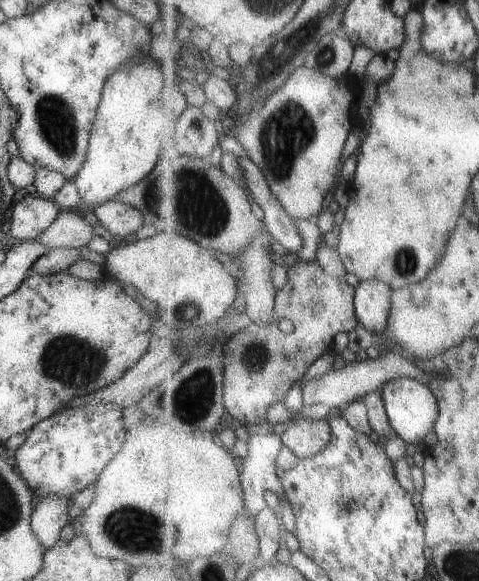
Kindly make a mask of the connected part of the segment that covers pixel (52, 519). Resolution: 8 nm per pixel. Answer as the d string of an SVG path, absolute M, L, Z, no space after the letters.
M55 496L41 498L31 513L30 530L45 549L56 544L61 529L71 522L66 511L69 501L71 498L56 498Z

